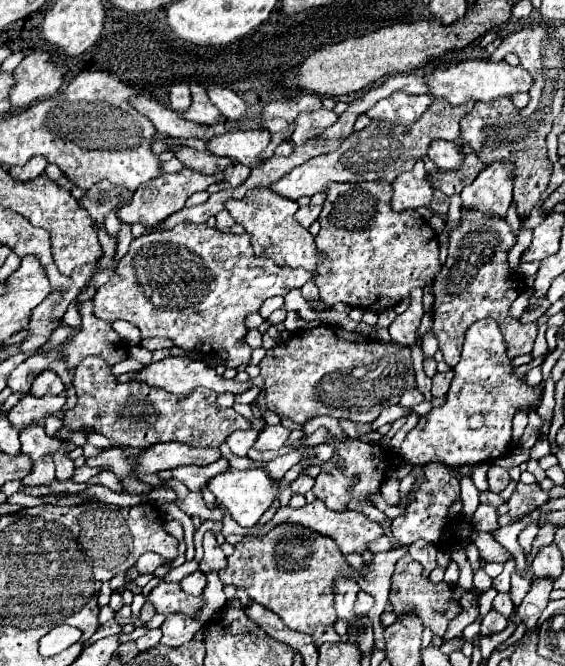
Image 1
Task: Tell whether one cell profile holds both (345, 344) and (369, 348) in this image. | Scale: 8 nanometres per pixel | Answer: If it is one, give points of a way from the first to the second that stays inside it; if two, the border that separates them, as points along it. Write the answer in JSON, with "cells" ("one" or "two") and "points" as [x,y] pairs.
{"cells":"one","points":[[358,354]]}

